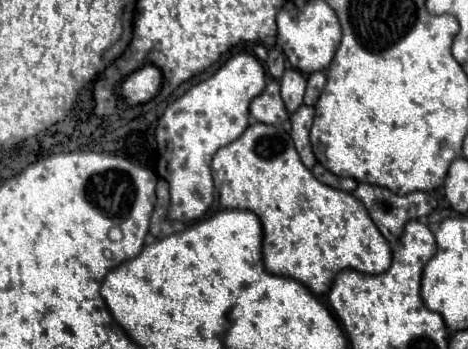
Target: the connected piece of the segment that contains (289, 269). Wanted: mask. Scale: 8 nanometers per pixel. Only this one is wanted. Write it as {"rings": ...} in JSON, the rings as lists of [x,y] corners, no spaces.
{"rings":[[[265,123],[249,125],[237,141],[221,147],[215,153],[211,171],[223,207],[249,209],[259,215],[263,223],[263,261],[269,273],[293,277],[319,295],[331,289],[335,275],[343,269],[355,269],[371,275],[389,269],[391,247],[373,225],[371,217],[365,213],[365,205],[361,205],[361,201],[357,201],[347,191],[319,183],[313,173],[301,163],[293,139],[283,127]]]}

